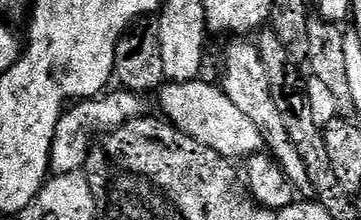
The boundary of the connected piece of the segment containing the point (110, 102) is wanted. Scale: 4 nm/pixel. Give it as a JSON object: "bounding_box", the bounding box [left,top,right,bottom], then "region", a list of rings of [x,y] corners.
{"bounding_box":[49,88,147,175],"region":[[[122,88],[114,90],[116,91],[110,91],[100,98],[78,101],[62,113],[56,124],[51,150],[49,151],[50,171],[54,175],[73,173],[84,169],[93,140],[90,138],[88,130],[97,132],[96,134],[107,134],[127,121],[135,120],[146,113],[147,108],[142,101],[144,99],[138,93],[128,92]]]}

